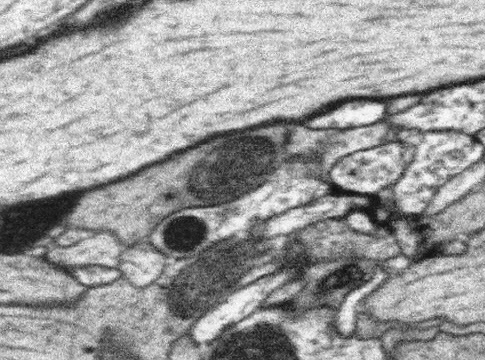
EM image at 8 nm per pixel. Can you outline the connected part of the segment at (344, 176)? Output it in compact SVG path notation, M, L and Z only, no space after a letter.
M390 142L380 148L370 148L370 150L360 150L356 154L350 154L342 158L328 174L330 184L348 192L348 194L366 194L366 196L376 196L384 188L392 188L406 172L410 162L416 156L416 148L410 144L398 144Z

